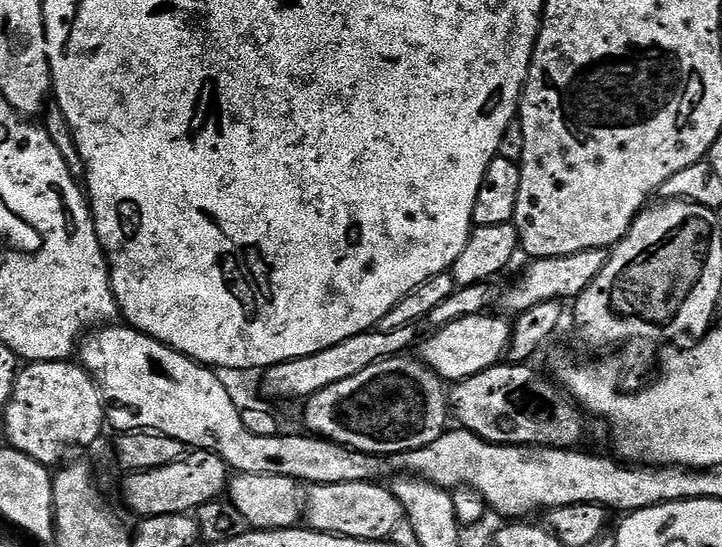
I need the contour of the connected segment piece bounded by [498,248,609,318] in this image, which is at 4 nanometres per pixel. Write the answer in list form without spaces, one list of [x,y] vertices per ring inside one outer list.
[[[599,248],[598,250],[582,250],[578,254],[570,254],[562,258],[532,260],[529,268],[505,292],[503,289],[499,293],[499,311],[515,318],[542,302],[575,301],[576,297],[582,294],[582,290],[586,290],[586,286],[590,286],[590,282],[594,282],[594,278],[602,274],[602,266],[606,266],[608,254],[609,249]]]

